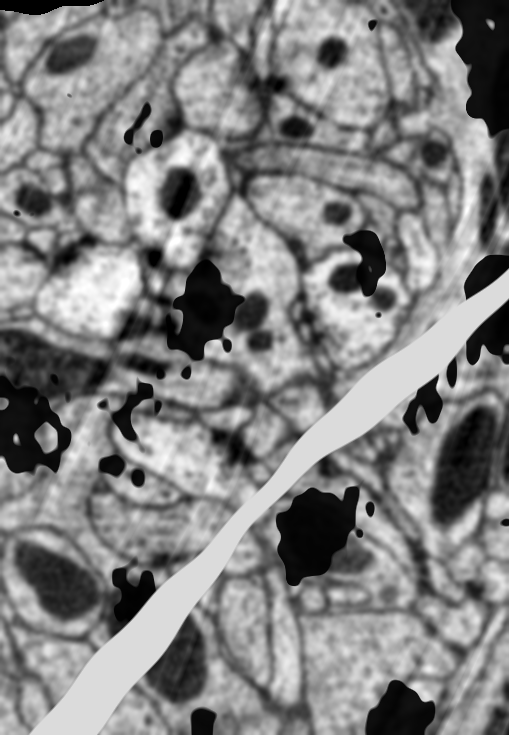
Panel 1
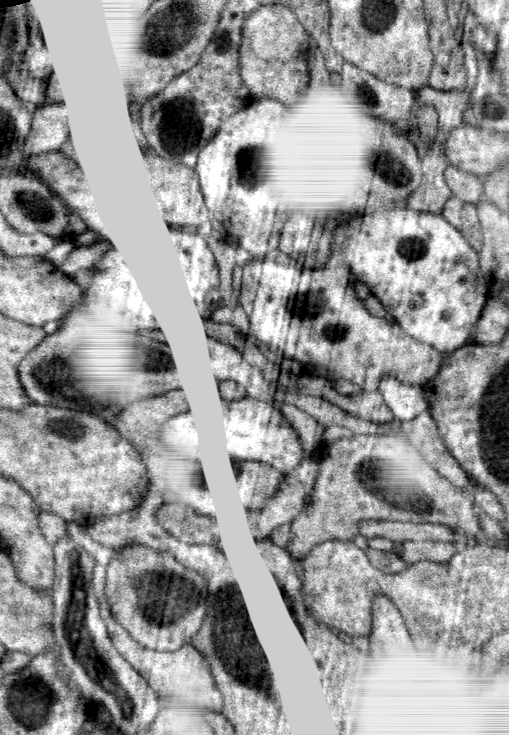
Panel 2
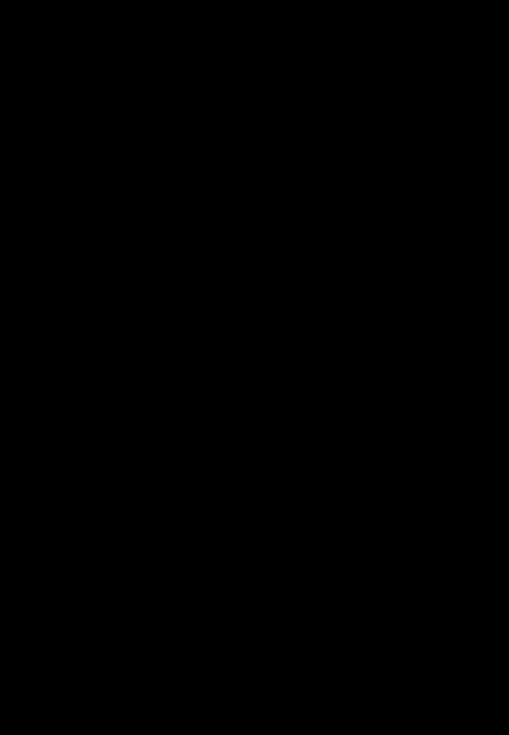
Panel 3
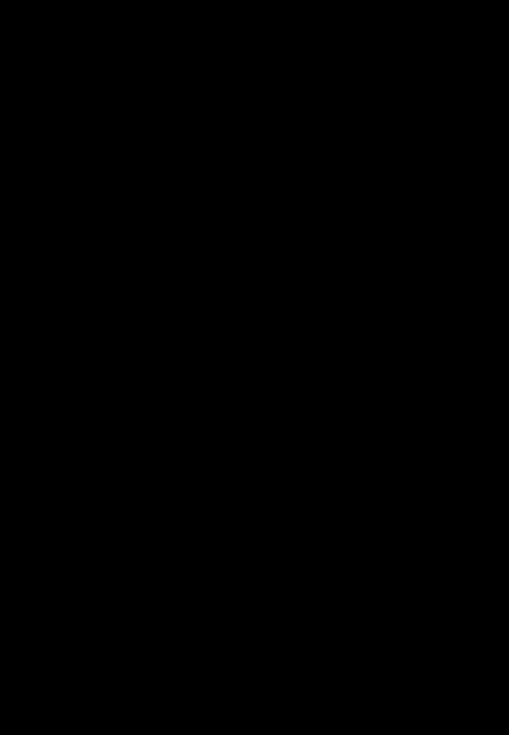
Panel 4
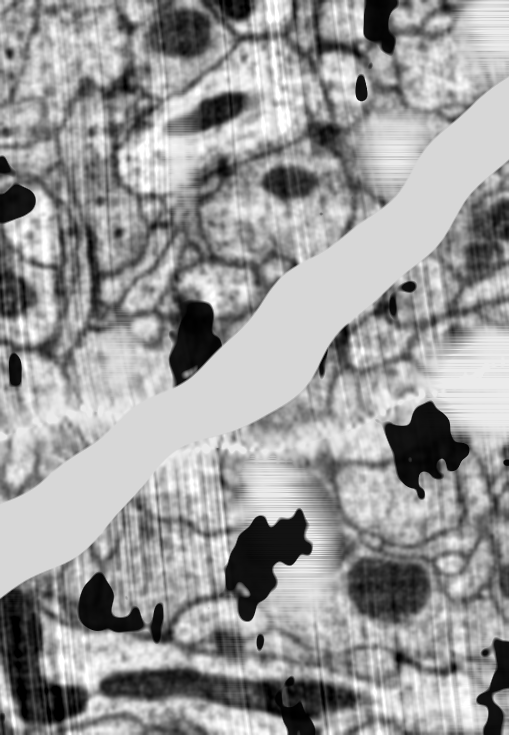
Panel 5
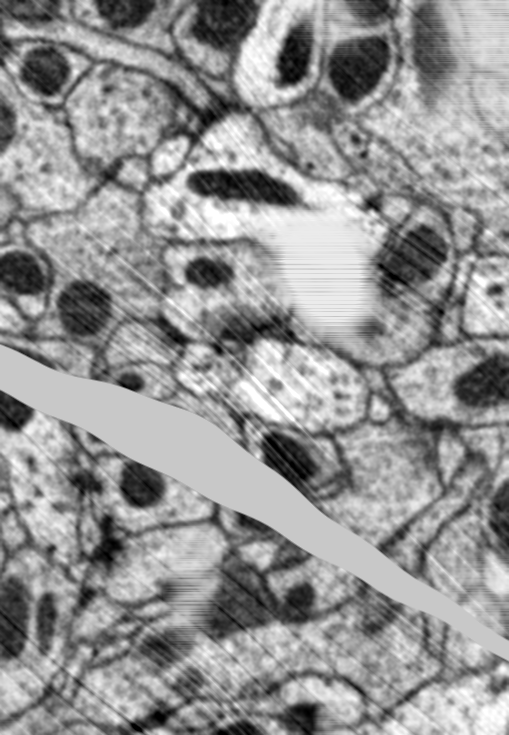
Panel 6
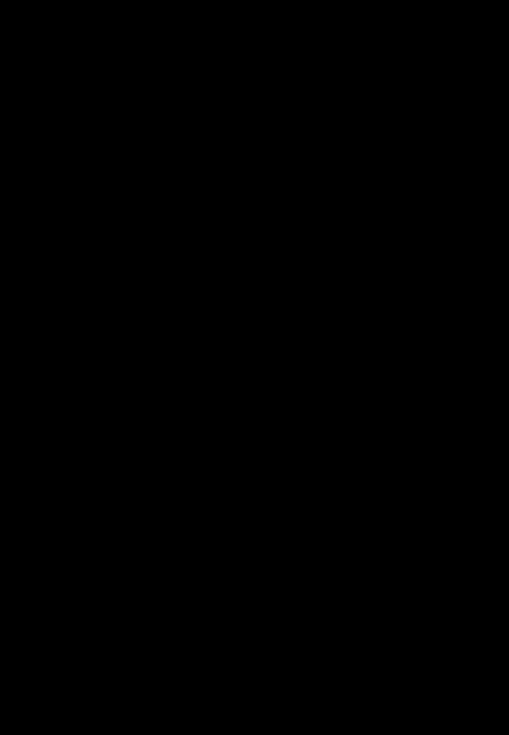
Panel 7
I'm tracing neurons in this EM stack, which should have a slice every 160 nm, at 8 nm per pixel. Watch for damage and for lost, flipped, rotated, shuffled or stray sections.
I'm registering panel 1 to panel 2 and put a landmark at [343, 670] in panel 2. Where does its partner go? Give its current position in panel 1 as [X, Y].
[243, 718]

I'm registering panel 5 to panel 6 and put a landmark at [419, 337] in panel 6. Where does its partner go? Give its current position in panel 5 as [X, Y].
[92, 261]

